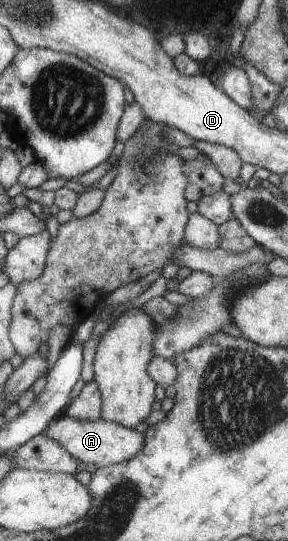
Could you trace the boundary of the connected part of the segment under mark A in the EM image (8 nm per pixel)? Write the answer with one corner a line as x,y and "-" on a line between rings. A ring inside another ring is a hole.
65,416
59,420
53,419
42,433
45,438
59,442
73,458
98,468
117,462
127,462
145,446
144,432
135,432
132,428
101,418
83,421

